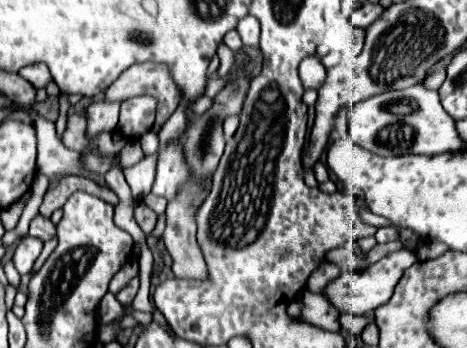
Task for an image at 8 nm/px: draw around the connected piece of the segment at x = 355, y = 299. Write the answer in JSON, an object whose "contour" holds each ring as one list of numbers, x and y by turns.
{"contour":[[394,251,386,257,382,257,378,263,370,265,368,269,360,271,360,273,342,273,338,279,334,279,328,287,324,287,322,295,330,301,330,305,334,305,340,313,352,313,352,315,370,315,376,307,388,303,388,299,392,297,392,291,396,287,396,283,400,281,400,277,404,275,404,271,416,263,416,255,412,251]]}

